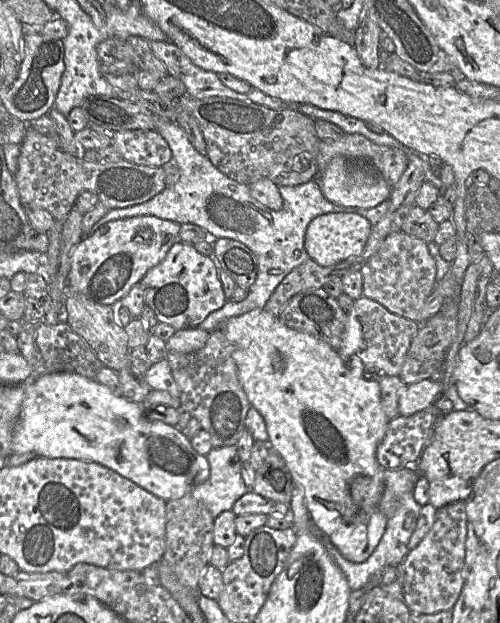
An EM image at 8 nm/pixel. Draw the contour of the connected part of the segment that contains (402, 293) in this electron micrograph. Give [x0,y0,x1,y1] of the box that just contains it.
[359,231,436,322]

